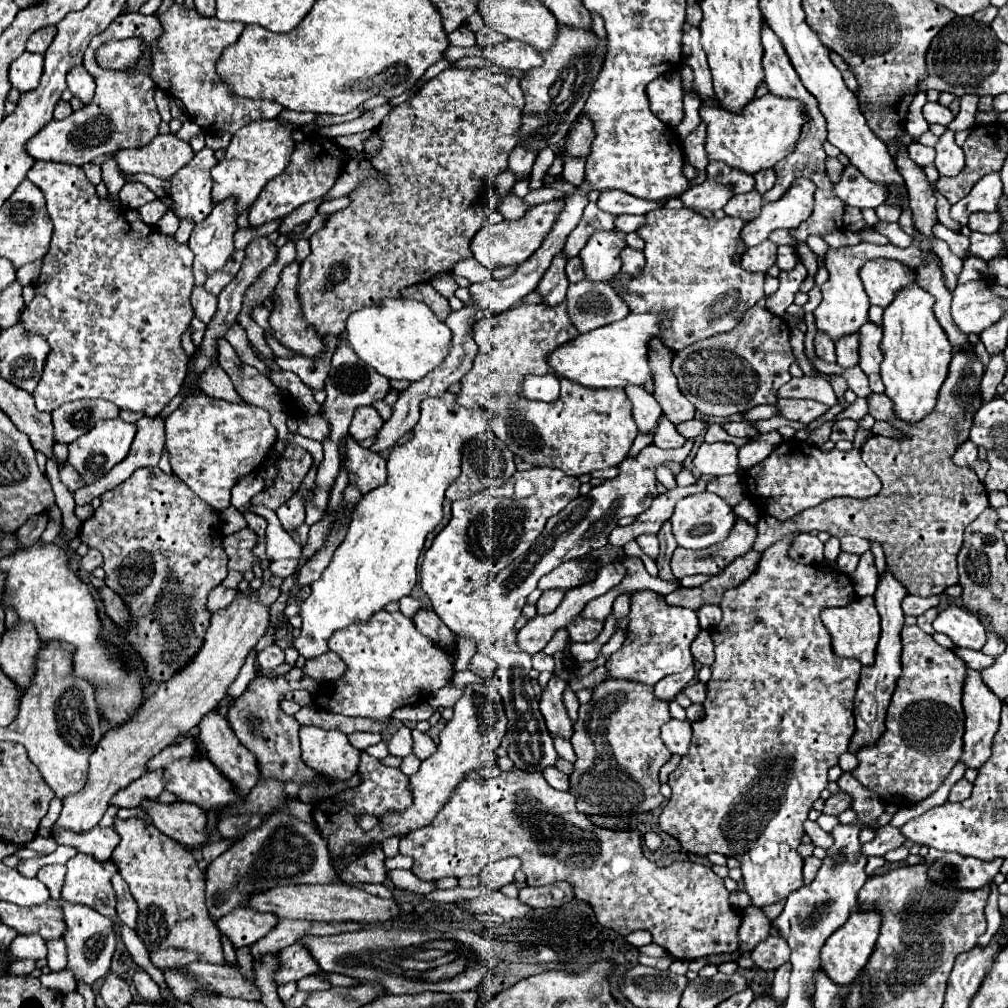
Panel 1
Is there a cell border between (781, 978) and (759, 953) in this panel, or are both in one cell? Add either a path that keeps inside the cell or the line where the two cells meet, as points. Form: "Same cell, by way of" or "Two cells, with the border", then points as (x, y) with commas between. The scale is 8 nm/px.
Two cells, with the border (776, 971), (778, 967), (781, 967), (784, 963), (789, 962)

